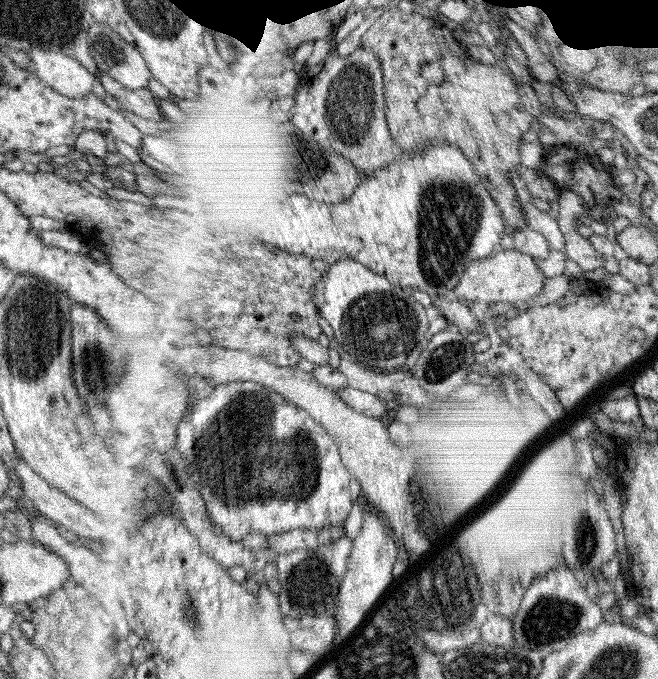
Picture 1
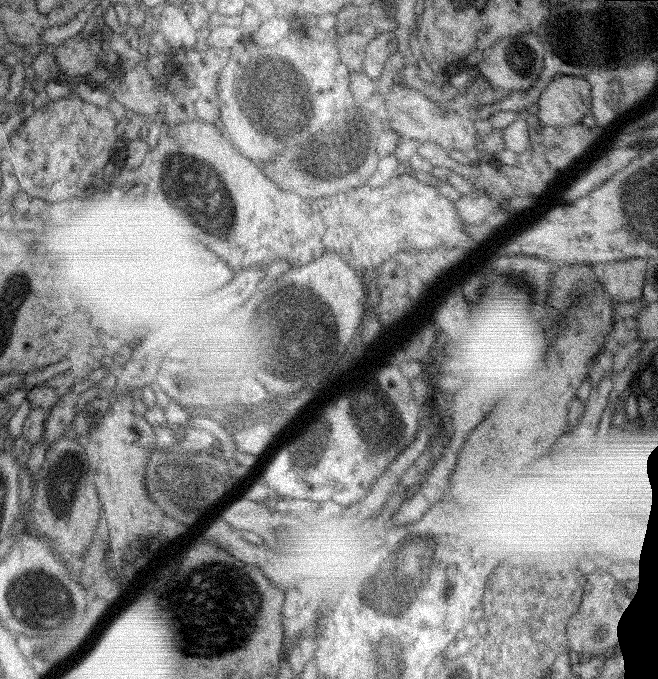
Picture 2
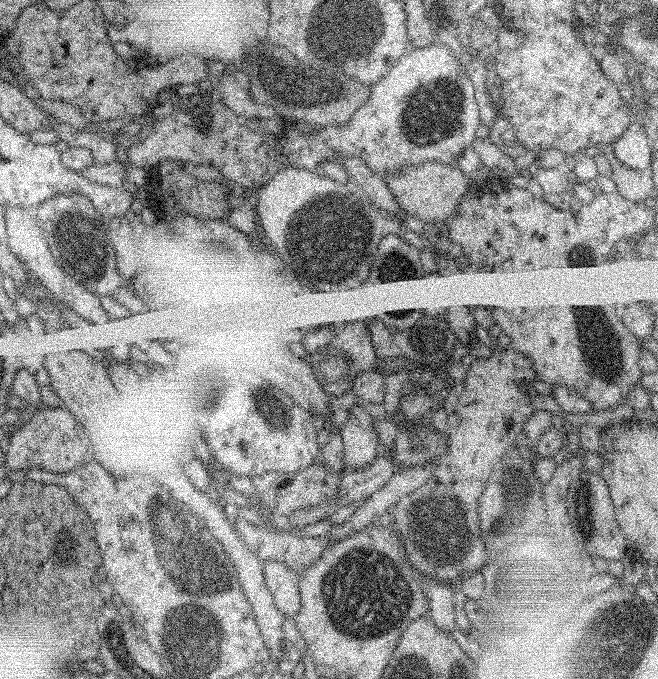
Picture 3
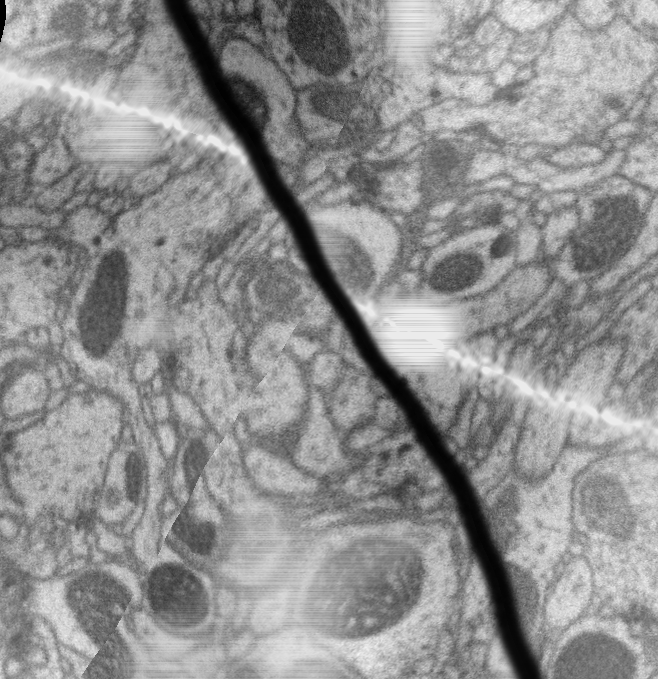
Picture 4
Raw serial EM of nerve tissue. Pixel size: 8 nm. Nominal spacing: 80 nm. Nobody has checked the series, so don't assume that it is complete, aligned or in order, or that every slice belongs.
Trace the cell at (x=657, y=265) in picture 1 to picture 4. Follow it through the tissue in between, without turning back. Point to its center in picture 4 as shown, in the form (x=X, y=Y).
(x=60, y=190)

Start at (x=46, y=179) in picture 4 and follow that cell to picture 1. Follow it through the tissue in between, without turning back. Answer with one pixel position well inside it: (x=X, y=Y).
(x=639, y=241)

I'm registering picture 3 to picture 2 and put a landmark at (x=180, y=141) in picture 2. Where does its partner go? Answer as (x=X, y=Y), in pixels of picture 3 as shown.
(x=440, y=75)

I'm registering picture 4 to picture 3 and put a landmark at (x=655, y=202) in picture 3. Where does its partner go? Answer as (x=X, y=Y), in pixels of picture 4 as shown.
(x=36, y=221)

